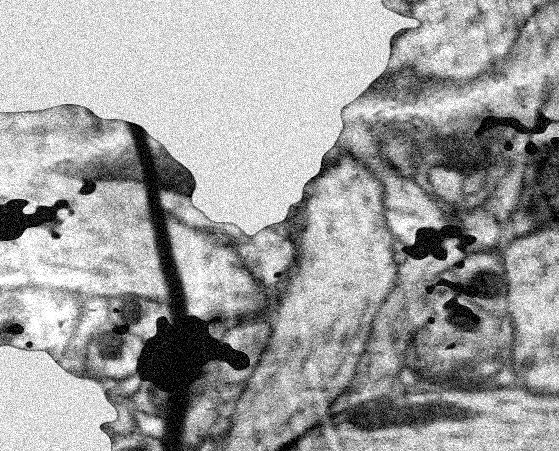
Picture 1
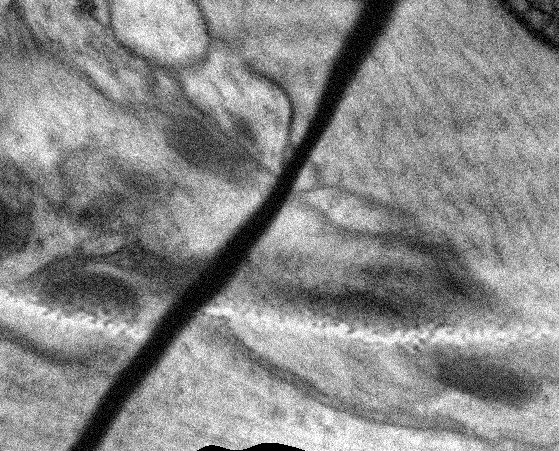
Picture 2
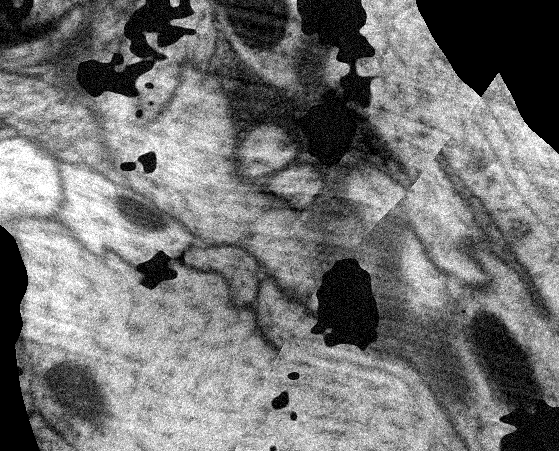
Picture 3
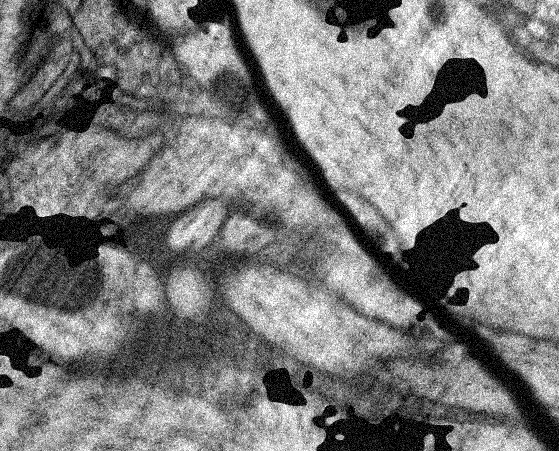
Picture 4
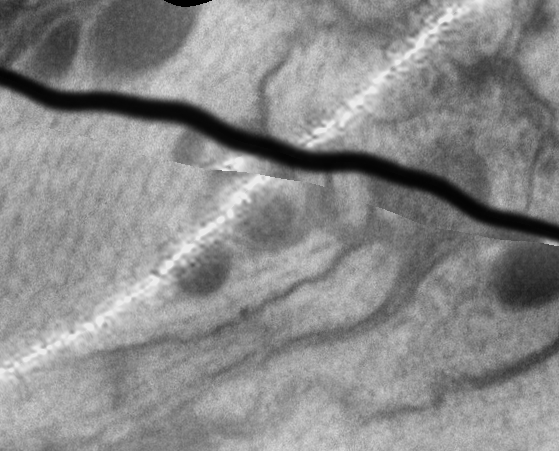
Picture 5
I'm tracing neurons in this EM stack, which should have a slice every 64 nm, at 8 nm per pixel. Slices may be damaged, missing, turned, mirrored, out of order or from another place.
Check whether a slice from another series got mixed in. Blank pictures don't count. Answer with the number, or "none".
1

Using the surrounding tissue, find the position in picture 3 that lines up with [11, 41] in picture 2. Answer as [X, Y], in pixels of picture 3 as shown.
[30, 57]

